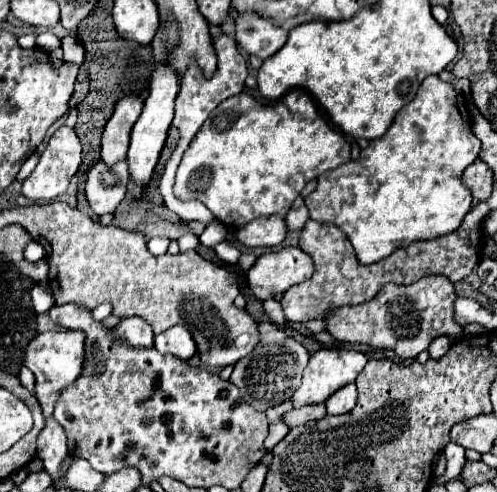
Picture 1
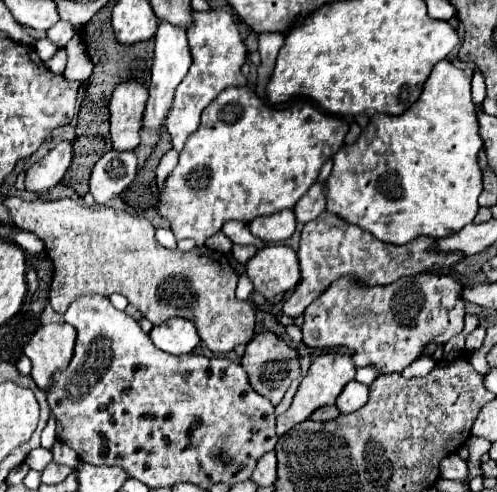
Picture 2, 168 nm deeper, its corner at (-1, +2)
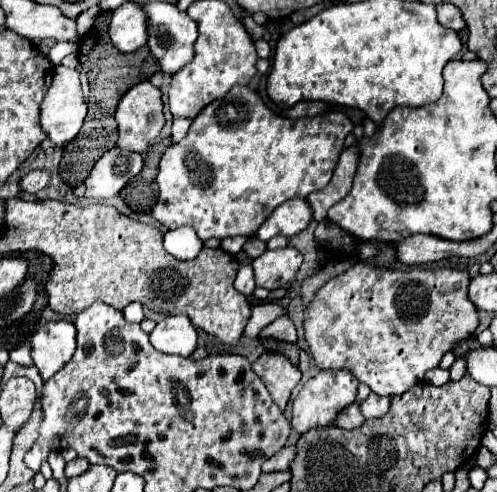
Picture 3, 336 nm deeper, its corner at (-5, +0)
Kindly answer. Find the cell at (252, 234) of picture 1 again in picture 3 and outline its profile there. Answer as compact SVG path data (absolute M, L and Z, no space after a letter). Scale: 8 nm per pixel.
M293 198L287 200L283 206L279 206L279 210L275 210L271 218L267 218L267 222L257 230L255 236L263 242L271 240L277 234L291 238L297 232L305 230L311 220L313 220L313 212L309 202L305 198Z

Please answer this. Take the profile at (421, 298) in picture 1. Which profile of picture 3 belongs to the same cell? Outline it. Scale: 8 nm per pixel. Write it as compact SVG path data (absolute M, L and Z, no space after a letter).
M353 264L349 270L345 270L339 276L329 278L313 296L313 300L305 306L305 320L303 320L303 330L305 330L305 340L309 344L309 352L313 356L313 362L321 368L321 370L349 370L359 382L367 384L375 394L379 396L395 396L395 394L403 394L407 392L411 386L423 382L423 376L427 370L437 368L441 358L455 348L457 342L467 340L471 334L475 334L477 326L479 326L479 318L477 318L477 308L475 304L469 300L467 296L467 286L469 286L469 274L465 270L453 270L453 268L407 268L407 270L389 270L389 268L379 268L379 266L371 266L371 264Z

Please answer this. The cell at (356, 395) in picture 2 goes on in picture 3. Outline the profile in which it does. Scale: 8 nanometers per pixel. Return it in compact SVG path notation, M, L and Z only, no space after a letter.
M371 392L369 398L365 402L361 402L359 406L361 406L365 418L383 418L389 412L391 398L385 398L385 396L379 396L379 394Z

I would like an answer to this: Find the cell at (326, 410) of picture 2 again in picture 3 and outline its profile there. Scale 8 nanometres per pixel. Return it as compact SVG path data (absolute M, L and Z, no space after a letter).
M353 402L347 410L343 410L343 414L339 414L339 422L335 422L335 426L351 430L351 428L359 428L363 422L365 422L365 418L359 410L359 404Z

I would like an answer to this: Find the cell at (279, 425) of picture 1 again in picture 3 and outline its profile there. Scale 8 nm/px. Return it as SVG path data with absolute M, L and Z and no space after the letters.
M321 370L317 376L305 382L299 396L293 404L293 428L301 434L319 428L319 426L331 426L339 412L355 402L357 396L357 384L355 376L349 370Z

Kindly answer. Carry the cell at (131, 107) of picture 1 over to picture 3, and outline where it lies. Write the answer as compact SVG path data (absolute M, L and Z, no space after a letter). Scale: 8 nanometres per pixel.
M149 80L135 84L121 98L121 102L117 106L117 112L115 112L115 118L117 118L117 124L119 124L119 140L117 140L117 146L123 148L123 150L131 150L131 152L143 154L149 148L149 144L155 140L155 136L161 132L163 124L165 124L161 90L155 88Z

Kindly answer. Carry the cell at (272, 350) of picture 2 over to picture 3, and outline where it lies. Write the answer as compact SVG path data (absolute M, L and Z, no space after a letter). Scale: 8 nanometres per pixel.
M263 354L255 364L253 364L255 374L265 382L273 402L285 410L293 388L299 384L301 380L301 372L299 368L295 368L285 356L279 354Z

